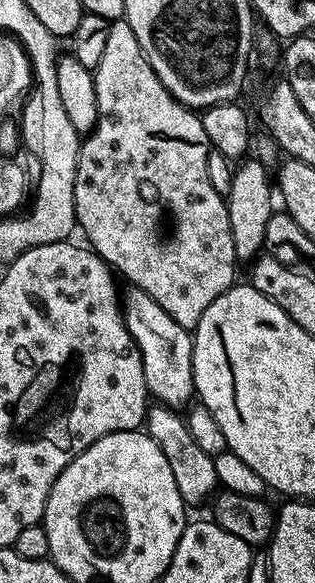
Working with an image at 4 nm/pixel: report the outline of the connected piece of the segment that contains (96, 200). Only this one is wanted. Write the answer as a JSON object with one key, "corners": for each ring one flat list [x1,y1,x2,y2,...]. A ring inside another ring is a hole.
{"corners":[[124,18,110,23,103,58,99,58,99,66,95,69,93,77,97,99,97,125,82,139,77,159,75,194,73,195,77,224,80,231,82,228,86,238,89,239,86,240,88,247,92,248,110,268,116,270,120,275,122,272,129,279,128,283,132,287,143,290,148,296,155,298,155,302,159,302,159,306,163,306,163,310,167,310,167,314,171,314,171,318,175,318,179,326,190,330,196,329,199,318,203,318,203,310,207,310,207,306,211,306,215,298,219,298,227,289,233,287,235,283,233,275,236,274,237,267,239,267,235,254,235,242,231,238,231,222,225,205,226,197,217,193,215,186,211,186,211,178,207,178,207,158,211,145,207,134,204,133,201,116,194,109,184,108,166,90,163,82,159,82,159,74,151,70,151,62,147,62,139,46,139,38,135,38,135,30,131,30,131,26]]}

